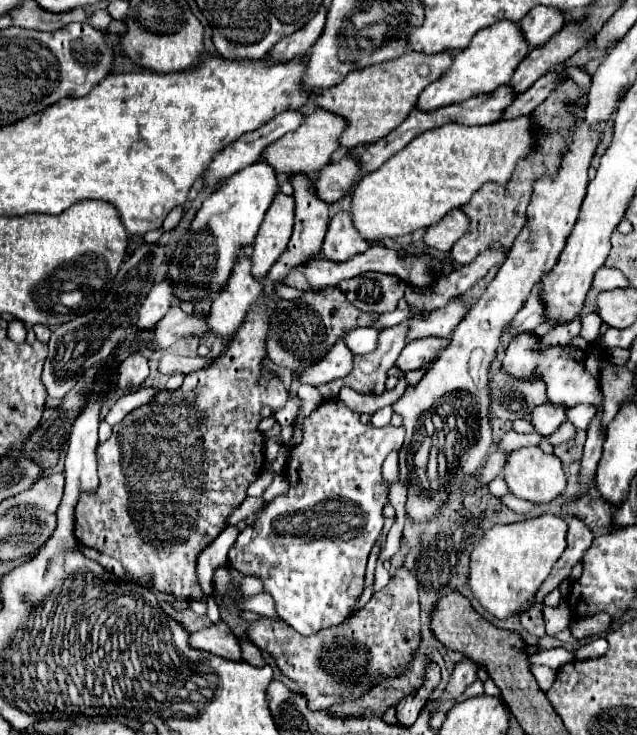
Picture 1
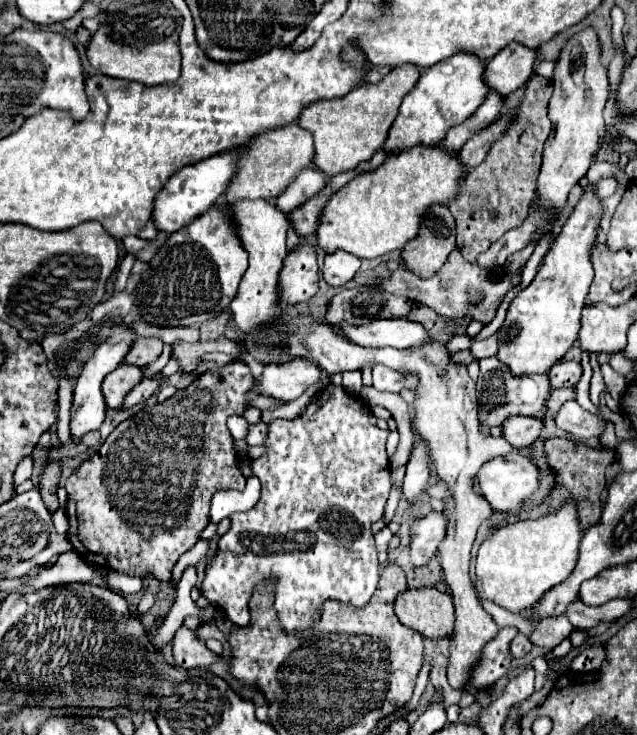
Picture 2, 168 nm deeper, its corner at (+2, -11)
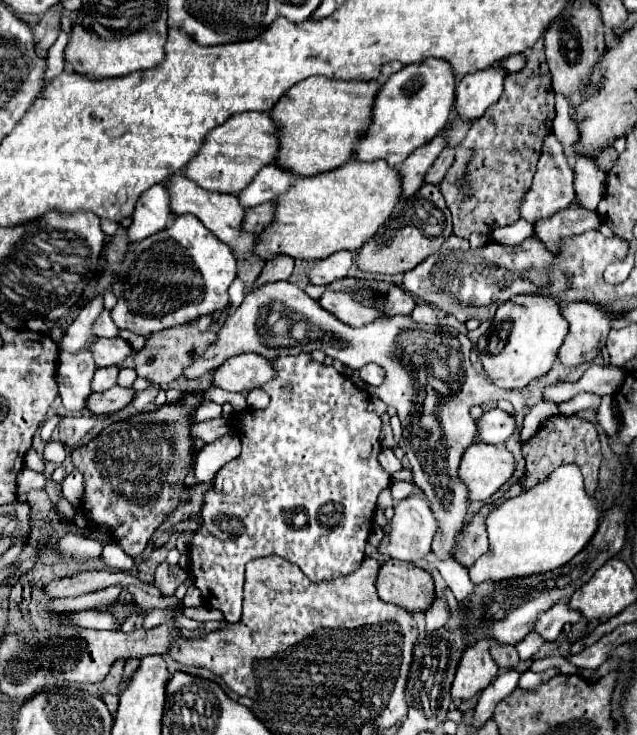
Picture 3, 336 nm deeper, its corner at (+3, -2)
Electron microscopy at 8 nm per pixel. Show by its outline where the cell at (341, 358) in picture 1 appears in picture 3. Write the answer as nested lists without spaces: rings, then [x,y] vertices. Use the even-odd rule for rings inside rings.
[[[236,355],[216,369],[214,385],[226,391],[248,393],[274,377],[276,369],[270,359],[264,359],[262,355]]]

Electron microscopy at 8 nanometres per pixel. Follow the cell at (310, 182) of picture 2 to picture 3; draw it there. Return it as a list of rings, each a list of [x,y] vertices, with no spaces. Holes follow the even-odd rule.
[[[272,163],[264,167],[244,191],[238,193],[238,199],[244,207],[256,207],[270,199],[276,199],[278,195],[284,195],[284,191],[292,187],[296,177],[298,175],[294,171],[286,171],[284,167]]]

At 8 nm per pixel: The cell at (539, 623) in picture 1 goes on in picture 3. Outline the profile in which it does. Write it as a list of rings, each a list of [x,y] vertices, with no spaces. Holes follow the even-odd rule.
[[[494,643],[492,645],[492,655],[494,655],[494,661],[498,663],[500,669],[514,669],[518,665],[516,645],[504,645],[504,647],[500,647],[500,643]]]

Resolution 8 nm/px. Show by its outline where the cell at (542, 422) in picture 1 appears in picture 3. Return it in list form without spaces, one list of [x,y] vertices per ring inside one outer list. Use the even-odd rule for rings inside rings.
[[[490,409],[478,419],[478,439],[490,445],[502,445],[518,429],[512,413],[502,409]]]

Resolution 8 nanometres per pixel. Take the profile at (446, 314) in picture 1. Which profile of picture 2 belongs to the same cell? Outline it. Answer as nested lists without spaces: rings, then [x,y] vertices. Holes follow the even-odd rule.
[[[407,318],[375,320],[369,324],[349,324],[341,322],[343,334],[361,346],[391,346],[391,348],[415,348],[417,344],[429,342],[429,332]]]

